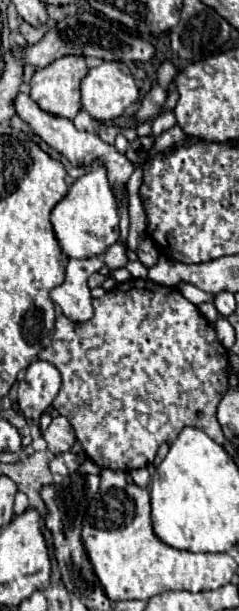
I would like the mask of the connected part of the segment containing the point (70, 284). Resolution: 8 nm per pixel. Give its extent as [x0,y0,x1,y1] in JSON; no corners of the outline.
[50,257,104,323]

